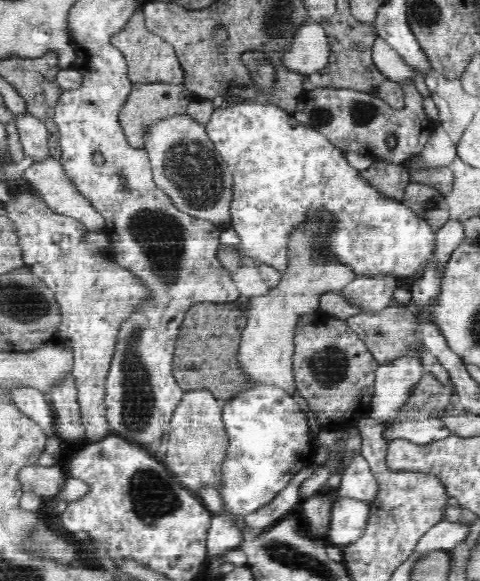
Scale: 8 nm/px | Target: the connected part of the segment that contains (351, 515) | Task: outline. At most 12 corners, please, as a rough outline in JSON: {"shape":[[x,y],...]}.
{"shape":[[337,498],[326,542],[343,547],[365,531],[369,505]]}

